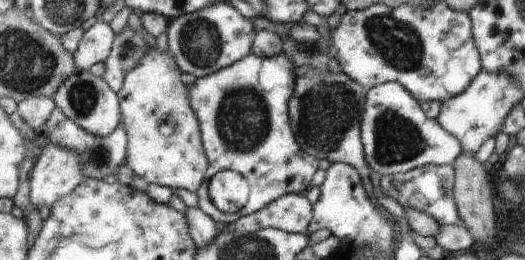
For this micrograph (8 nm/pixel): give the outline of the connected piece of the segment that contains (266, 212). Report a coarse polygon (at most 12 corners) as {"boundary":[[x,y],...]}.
{"boundary":[[285,194],[232,223],[242,235],[274,227],[304,234],[312,204]]}

